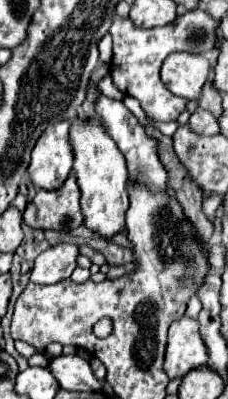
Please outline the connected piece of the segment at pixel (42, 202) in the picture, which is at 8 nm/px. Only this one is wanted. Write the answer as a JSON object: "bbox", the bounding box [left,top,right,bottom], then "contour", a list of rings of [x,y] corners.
{"bbox":[23,175,83,231],"contour":[[[69,175],[63,187],[55,191],[41,191],[26,206],[23,220],[29,227],[69,231],[83,223],[79,207],[79,187],[75,175]]]}

